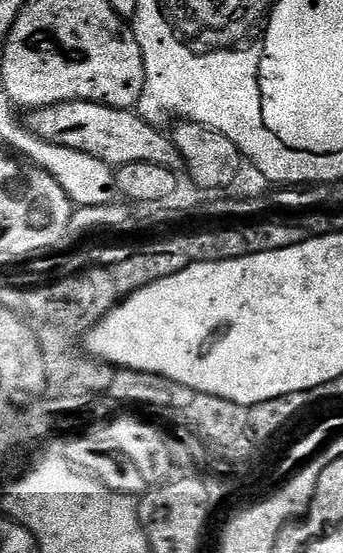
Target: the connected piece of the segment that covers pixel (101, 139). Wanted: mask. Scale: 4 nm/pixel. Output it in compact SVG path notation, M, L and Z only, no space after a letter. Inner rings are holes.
M68 101L34 109L28 117L27 128L39 139L95 155L95 159L114 167L127 163L156 163L158 167L174 171L182 168L181 152L175 147L172 136L133 109L112 109L90 101Z

